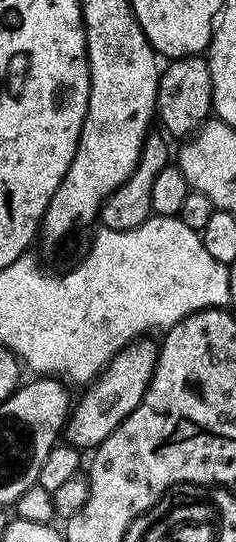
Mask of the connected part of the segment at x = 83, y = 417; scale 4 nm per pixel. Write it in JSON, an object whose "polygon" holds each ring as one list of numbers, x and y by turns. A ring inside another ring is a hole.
{"polygon":[[152,337,133,339,83,388,84,396,77,403,75,400,66,424,66,435,73,447,95,449,102,441,106,441,106,437,110,437,110,433,114,433,121,421,134,413,156,368,158,343,154,340]]}

